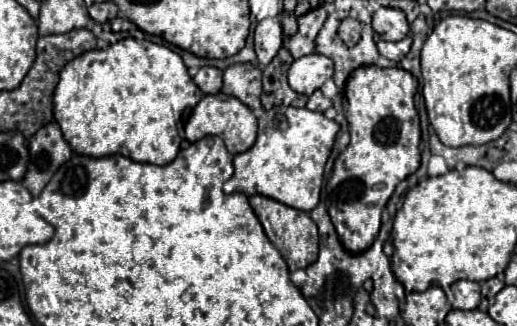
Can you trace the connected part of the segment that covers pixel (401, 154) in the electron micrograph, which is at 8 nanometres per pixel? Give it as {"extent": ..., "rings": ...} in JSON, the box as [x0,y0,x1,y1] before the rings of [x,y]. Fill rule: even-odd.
{"extent":[325,66,421,254],"rings":[[[363,66],[361,70],[355,70],[351,74],[345,86],[345,100],[347,100],[345,116],[349,122],[351,142],[337,156],[333,166],[333,176],[329,178],[325,190],[327,190],[327,210],[337,230],[337,236],[343,248],[351,254],[361,254],[373,244],[373,240],[379,234],[383,208],[391,198],[395,186],[420,166],[421,130],[419,116],[415,110],[415,100],[413,100],[415,92],[417,92],[417,80],[407,70],[397,66],[393,68]]]}

